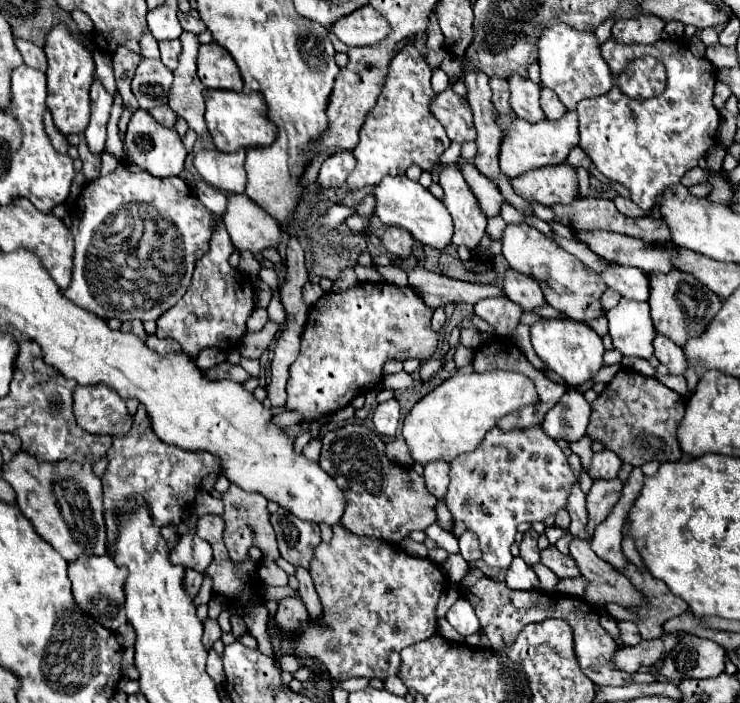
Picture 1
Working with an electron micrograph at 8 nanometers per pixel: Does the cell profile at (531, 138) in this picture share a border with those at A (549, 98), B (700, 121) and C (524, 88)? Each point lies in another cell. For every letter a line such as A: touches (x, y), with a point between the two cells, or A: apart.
A: touches (557, 118)
B: touches (578, 126)
C: touches (530, 122)

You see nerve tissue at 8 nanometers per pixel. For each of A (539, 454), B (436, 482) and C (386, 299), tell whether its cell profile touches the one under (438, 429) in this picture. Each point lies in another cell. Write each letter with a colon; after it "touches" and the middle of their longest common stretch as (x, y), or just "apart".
A: touches (475, 448)
B: touches (437, 460)
C: apart

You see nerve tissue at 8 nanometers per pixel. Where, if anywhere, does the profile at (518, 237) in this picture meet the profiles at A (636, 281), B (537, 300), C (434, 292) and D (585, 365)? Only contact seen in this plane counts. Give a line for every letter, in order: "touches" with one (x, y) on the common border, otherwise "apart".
A: touches (602, 281)
B: touches (533, 279)
C: apart
D: touches (576, 319)

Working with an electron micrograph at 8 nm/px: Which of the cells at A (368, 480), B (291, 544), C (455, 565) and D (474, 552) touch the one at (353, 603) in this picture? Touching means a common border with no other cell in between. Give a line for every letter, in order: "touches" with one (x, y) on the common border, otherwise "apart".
A: touches (367, 536)
B: touches (313, 555)
C: touches (443, 573)
D: apart

